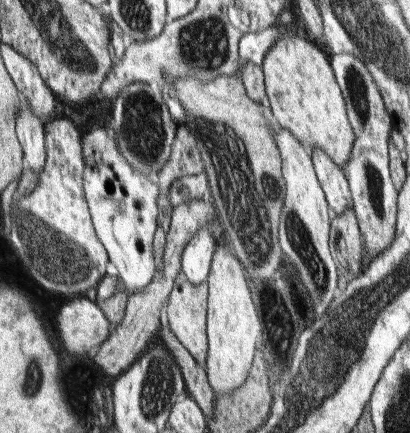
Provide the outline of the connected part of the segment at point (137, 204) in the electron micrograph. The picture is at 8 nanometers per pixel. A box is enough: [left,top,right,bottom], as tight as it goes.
[81,125,160,294]

